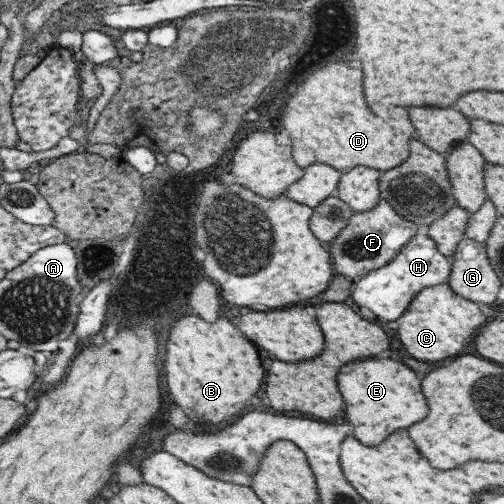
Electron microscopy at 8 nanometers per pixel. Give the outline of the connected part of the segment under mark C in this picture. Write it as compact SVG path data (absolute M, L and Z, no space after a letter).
M447 284L420 290L410 301L409 308L398 318L398 340L412 358L425 362L440 362L464 354L478 330L486 326L486 316L474 301L454 293Z

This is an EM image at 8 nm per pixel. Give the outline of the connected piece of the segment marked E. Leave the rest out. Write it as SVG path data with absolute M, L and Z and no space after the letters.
M388 355L361 358L341 366L337 387L345 404L346 422L352 428L352 434L362 444L374 446L395 430L407 429L420 422L428 412L420 384L412 369Z

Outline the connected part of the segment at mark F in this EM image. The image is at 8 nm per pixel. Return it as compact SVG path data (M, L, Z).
M382 198L370 210L355 211L337 237L331 244L327 244L335 272L356 281L378 268L387 266L416 234L418 227L414 222L401 217L398 211Z

